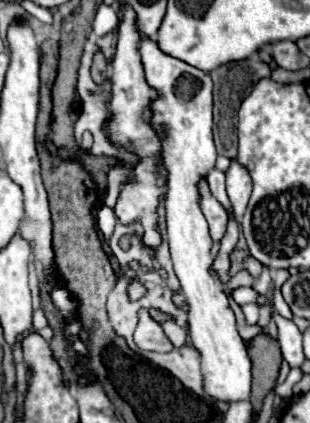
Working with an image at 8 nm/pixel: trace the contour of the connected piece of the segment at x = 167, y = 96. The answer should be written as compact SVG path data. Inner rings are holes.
M144 40L142 46L140 46L140 54L142 54L144 72L146 72L146 82L150 84L150 88L156 90L156 98L150 102L150 110L152 110L150 122L152 122L152 126L154 126L154 130L158 132L158 136L160 136L160 132L162 132L162 140L160 140L160 142L162 142L162 158L160 158L160 160L162 160L162 166L166 168L166 224L168 224L168 242L170 242L170 254L172 254L172 262L174 262L174 272L176 272L176 276L178 276L178 280L180 280L180 288L182 288L182 292L184 292L184 296L186 296L186 300L188 300L188 306L190 306L190 310L188 310L190 338L192 338L194 348L202 354L204 388L206 388L206 392L208 392L212 398L216 398L216 400L226 400L226 402L248 400L248 396L250 396L250 378L252 378L252 374L250 374L250 358L248 358L244 340L240 338L240 334L238 334L238 330L236 330L236 318L234 318L234 312L232 312L232 308L230 308L228 296L226 296L224 288L222 288L222 280L220 280L220 276L218 276L218 274L214 272L214 268L212 268L212 264L214 264L214 254L212 254L214 240L210 238L208 222L206 222L206 218L204 218L204 214L202 214L202 210L200 210L200 198L202 198L202 196L200 196L198 184L208 176L208 172L210 172L210 170L214 168L214 164L216 164L216 146L214 146L214 140L212 140L212 84L210 84L210 76L208 76L206 72L202 72L202 70L190 66L190 64L182 64L182 60L174 60L172 56L166 56L166 54L158 48L158 44L156 44L154 40Z

